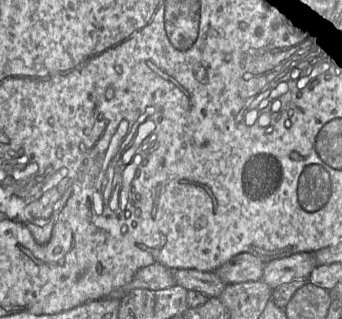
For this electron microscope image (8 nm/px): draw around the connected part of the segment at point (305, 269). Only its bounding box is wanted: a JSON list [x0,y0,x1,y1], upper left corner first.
[261,253,317,290]

